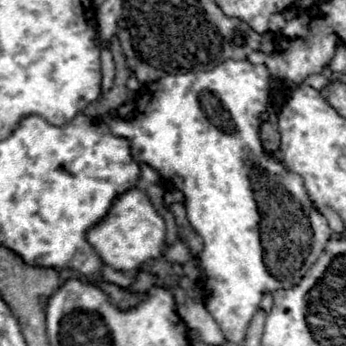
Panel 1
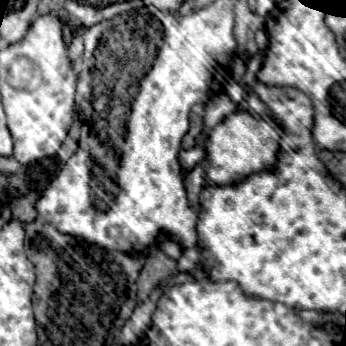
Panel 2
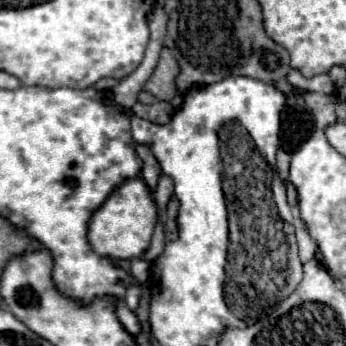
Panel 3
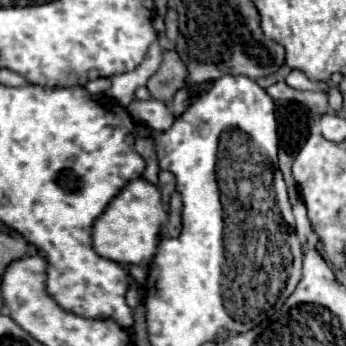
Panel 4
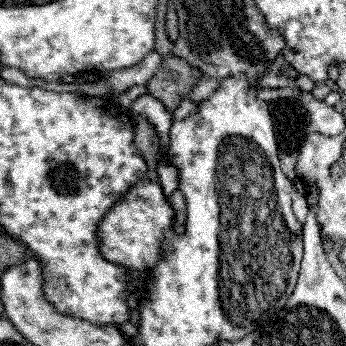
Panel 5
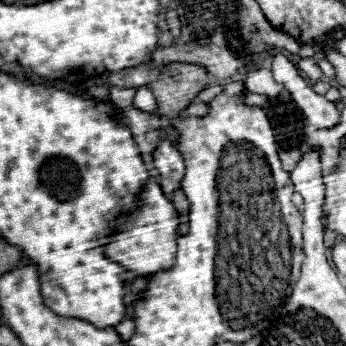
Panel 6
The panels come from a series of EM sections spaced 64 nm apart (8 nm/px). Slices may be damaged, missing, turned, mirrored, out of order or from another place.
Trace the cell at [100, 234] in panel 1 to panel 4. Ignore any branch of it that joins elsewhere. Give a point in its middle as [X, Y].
[129, 231]

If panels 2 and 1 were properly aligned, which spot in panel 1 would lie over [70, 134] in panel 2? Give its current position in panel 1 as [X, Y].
[278, 140]

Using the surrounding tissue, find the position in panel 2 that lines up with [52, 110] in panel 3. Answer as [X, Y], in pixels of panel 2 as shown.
[266, 272]

